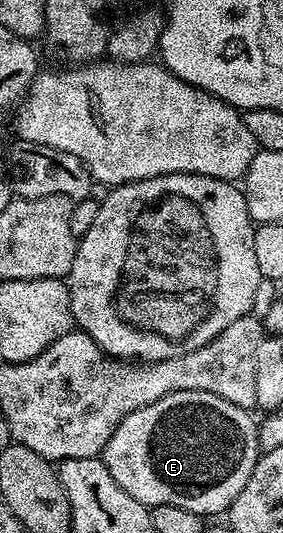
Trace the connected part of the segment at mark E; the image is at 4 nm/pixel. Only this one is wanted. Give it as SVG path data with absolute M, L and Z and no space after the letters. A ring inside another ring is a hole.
M173 392L125 416L125 420L117 424L117 432L113 432L101 457L113 480L117 480L117 484L125 488L125 492L129 492L133 500L148 508L173 504L173 508L189 508L189 512L204 516L222 515L231 509L233 500L237 500L241 488L245 488L253 468L259 463L259 427L256 419L251 417L252 411L237 408L237 404L229 404L229 400L213 396L213 392Z

